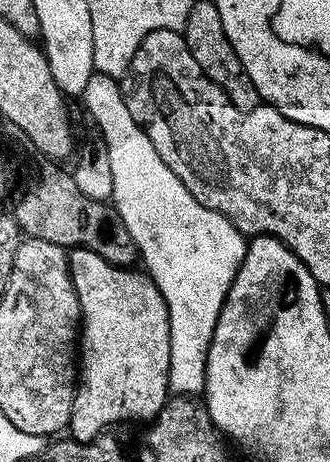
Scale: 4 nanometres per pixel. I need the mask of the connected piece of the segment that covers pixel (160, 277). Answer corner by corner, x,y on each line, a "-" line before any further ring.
96,71
87,79
87,87
81,92
80,100
85,101
85,109
93,116
97,124
96,132
102,135
121,133
125,129
125,145
106,144
110,156
112,182
114,184
111,204
116,209
122,223
134,241
140,260
145,260
144,268
148,276
159,287
163,299
169,308
171,323
171,367
169,368
169,387
177,395
201,395
205,391
205,368
207,367
207,351
211,343
211,335
215,331
215,323
219,319
219,311
223,307
225,297
229,293
231,283
239,271
245,258
246,238
234,227
227,217
219,211
211,211
187,191
187,187
159,159
159,151
147,139
145,132
135,123
135,119
127,116
127,103
121,94
118,78
108,77

